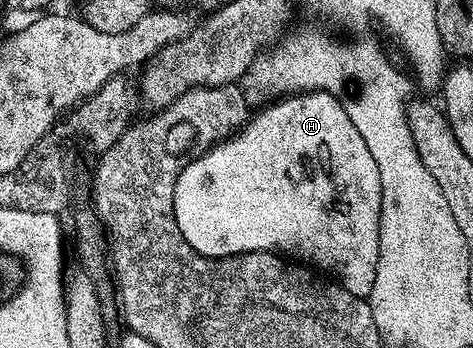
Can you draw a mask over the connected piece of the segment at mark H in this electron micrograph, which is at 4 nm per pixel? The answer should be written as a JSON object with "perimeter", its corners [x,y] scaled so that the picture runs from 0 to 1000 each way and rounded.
{"perimeter":[[[645,261],[598,276],[548,310],[554,313],[539,333],[535,325],[501,385],[471,399],[444,422],[438,437],[412,445],[402,463],[406,471],[404,483],[393,483],[391,500],[383,503],[385,529],[376,529],[376,569],[372,578],[376,586],[376,644],[385,644],[385,670],[400,678],[402,698],[410,701],[410,713],[421,713],[421,727],[427,736],[452,733],[455,724],[488,724],[495,736],[499,730],[516,730],[518,724],[584,724],[598,739],[611,741],[615,750],[636,753],[674,784],[696,787],[712,813],[723,819],[727,833],[736,833],[736,845],[780,856],[786,845],[786,819],[795,810],[795,753],[799,750],[799,721],[803,718],[803,569],[808,566],[808,537],[803,534],[803,489],[795,489],[795,463],[789,460],[786,440],[778,431],[778,408],[770,408],[770,397],[761,397],[761,374],[753,374],[753,362],[744,362],[744,339],[736,339],[736,328],[717,287],[687,261]]]}

